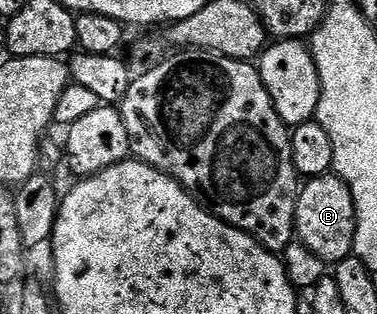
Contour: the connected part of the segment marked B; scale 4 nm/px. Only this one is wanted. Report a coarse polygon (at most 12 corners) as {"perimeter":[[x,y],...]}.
{"perimeter":[[334,172],[302,182],[295,236],[333,267],[355,252],[355,200]]}

